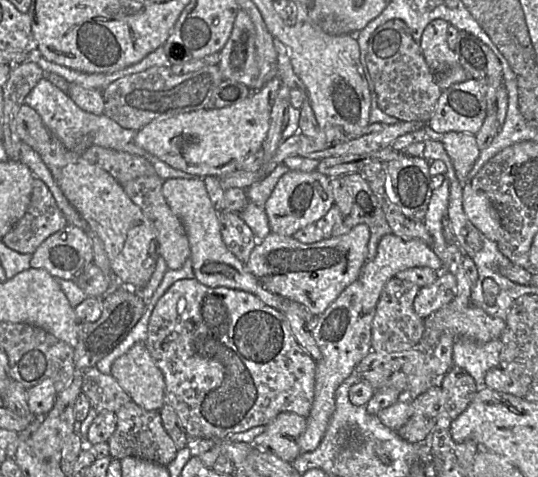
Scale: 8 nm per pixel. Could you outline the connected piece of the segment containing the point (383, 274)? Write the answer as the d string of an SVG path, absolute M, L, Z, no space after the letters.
M393 234L383 236L378 243L376 256L366 261L357 279L319 316L312 335L321 352L321 358L316 361L314 399L306 418L306 429L298 439L302 453L312 452L319 446L334 412L336 389L372 350L372 322L384 286L398 272L413 267L429 267L437 271L442 268L442 261L422 240L403 240Z

